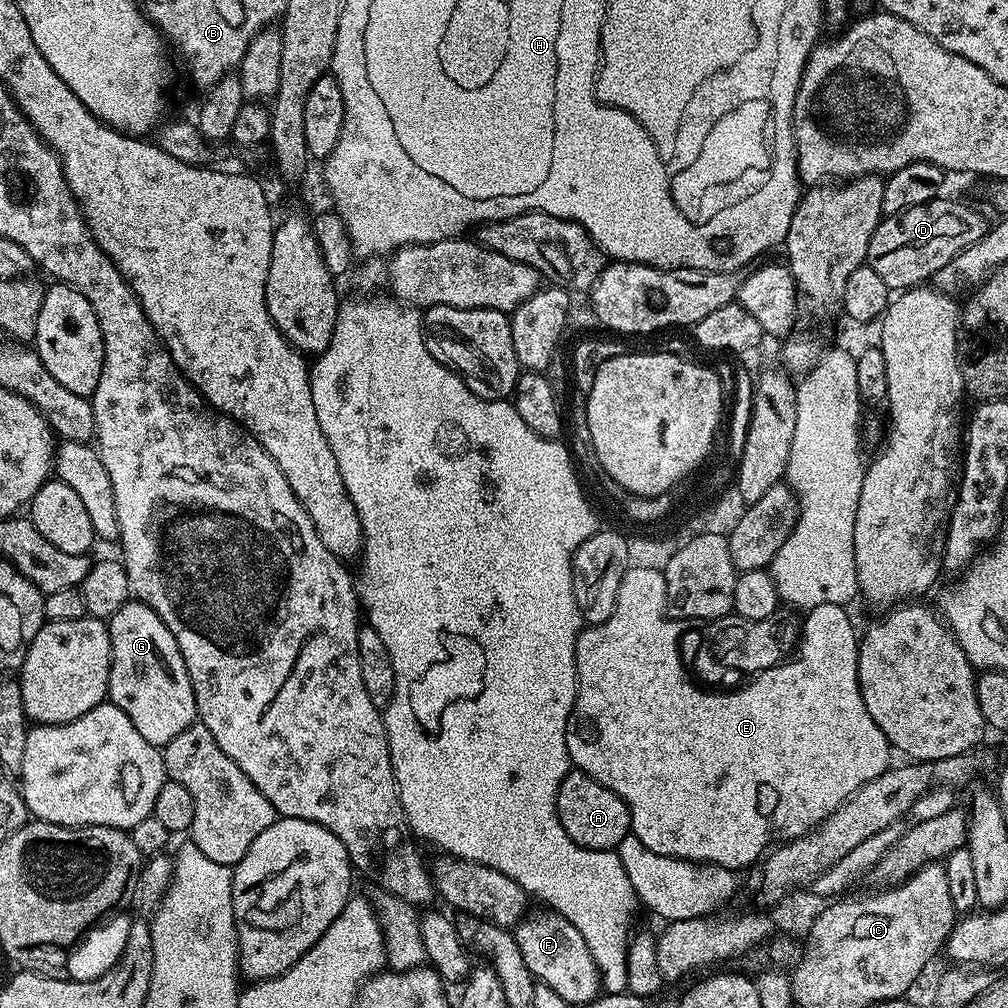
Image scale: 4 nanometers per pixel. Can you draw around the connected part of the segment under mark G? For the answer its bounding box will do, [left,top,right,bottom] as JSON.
[107,598,198,744]

